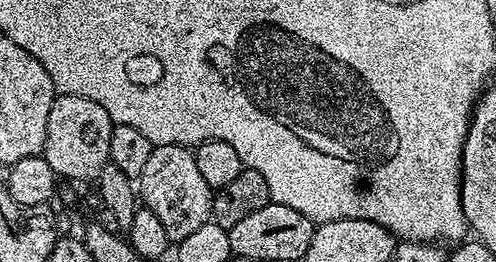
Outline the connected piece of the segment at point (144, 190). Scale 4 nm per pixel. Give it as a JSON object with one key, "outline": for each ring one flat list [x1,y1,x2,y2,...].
{"outline":[[156,144,149,154,149,162,137,178,137,196,142,207,153,210,165,226,165,234,173,242,189,238,193,230,211,220,213,190,197,170,195,153,181,144]]}

